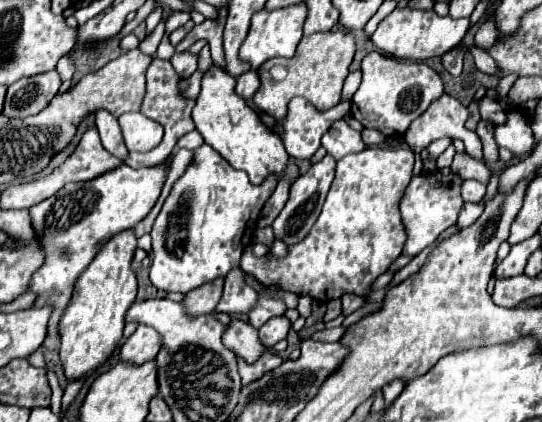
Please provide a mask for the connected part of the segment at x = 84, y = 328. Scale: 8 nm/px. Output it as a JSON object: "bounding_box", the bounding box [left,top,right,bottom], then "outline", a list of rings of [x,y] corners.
{"bounding_box":[59,229,137,381],"outline":[[[131,229],[113,235],[75,281],[71,301],[59,321],[59,357],[67,381],[77,381],[95,373],[117,349],[123,337],[125,313],[137,295],[137,279],[131,269],[135,249],[137,237]]]}

